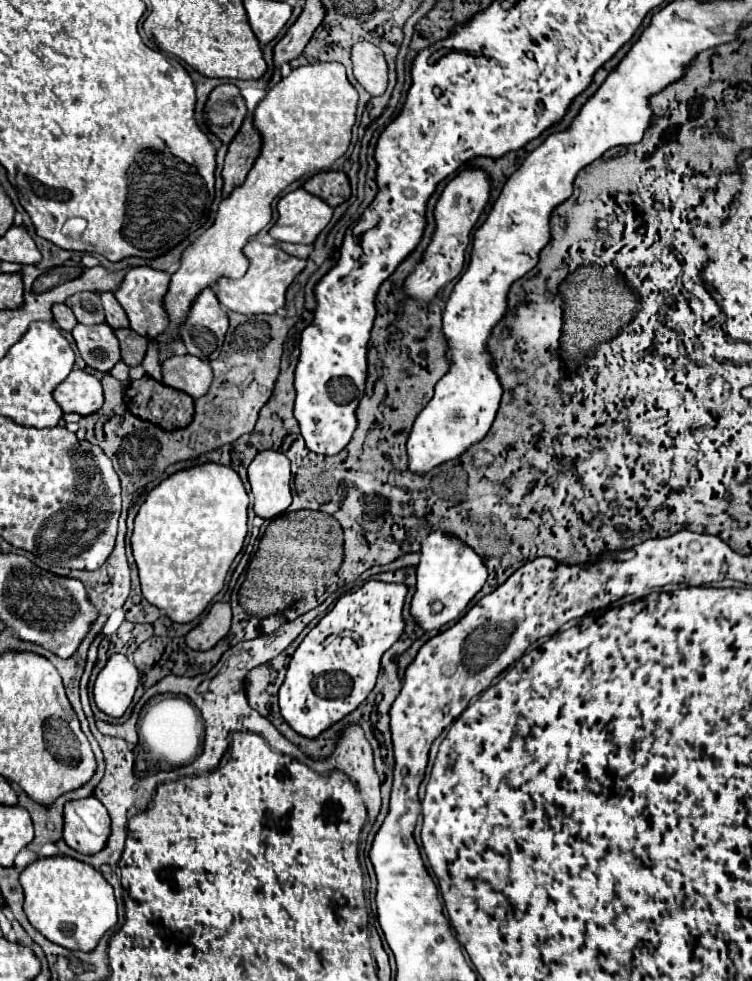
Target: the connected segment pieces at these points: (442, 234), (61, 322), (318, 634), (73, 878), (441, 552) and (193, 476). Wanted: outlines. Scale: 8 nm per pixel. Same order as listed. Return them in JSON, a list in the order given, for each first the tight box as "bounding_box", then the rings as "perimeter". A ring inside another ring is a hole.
[{"bounding_box":[405,169,489,301],"perimeter":[[[467,169],[447,183],[435,207],[437,229],[433,241],[427,247],[423,261],[415,267],[415,271],[405,281],[405,291],[411,297],[417,297],[419,301],[431,301],[449,281],[453,281],[461,273],[465,261],[465,249],[471,243],[471,231],[483,207],[487,205],[487,199],[489,199],[489,179],[487,173],[481,169]]]},{"bounding_box":[53,305,83,366],"perimeter":[[[55,305],[53,307],[53,319],[55,319],[55,323],[59,325],[59,329],[63,329],[62,333],[64,337],[69,341],[70,346],[71,346],[71,341],[73,341],[73,345],[75,345],[75,349],[73,349],[75,353],[75,365],[77,366],[77,357],[83,361],[76,343],[73,339],[73,336],[71,334],[71,329],[77,325],[77,319],[75,319],[75,315],[73,315],[73,311],[67,307],[67,305]],[[79,353],[79,355],[77,355]]]},{"bounding_box":[279,581,407,739],"perimeter":[[[367,581],[359,591],[343,595],[305,635],[279,689],[281,715],[291,729],[307,739],[317,739],[367,699],[375,687],[383,653],[405,629],[401,617],[405,595],[407,587],[403,583]]]},{"bounding_box":[21,857,117,953],"perimeter":[[[43,857],[31,863],[21,873],[21,885],[25,891],[23,909],[31,925],[45,935],[51,943],[57,943],[71,951],[89,953],[97,947],[99,939],[117,923],[117,903],[113,887],[93,867],[71,857]]]},{"bounding_box":[409,531,487,631],"perimeter":[[[433,531],[429,533],[429,537],[423,541],[421,547],[417,585],[409,607],[411,617],[425,631],[441,629],[445,623],[465,615],[471,599],[481,591],[485,581],[487,581],[487,569],[483,567],[483,561],[471,547],[463,545],[459,539],[447,533]]]},{"bounding_box":[131,463,250,623],"perimeter":[[[217,463],[179,471],[151,489],[131,535],[143,597],[175,623],[197,619],[223,589],[227,571],[243,549],[250,506],[239,475]]]}]

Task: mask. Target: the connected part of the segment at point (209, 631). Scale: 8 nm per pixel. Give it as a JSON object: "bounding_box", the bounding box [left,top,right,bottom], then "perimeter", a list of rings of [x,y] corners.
{"bounding_box":[185,603,231,651],"perimeter":[[[215,603],[207,617],[185,637],[185,641],[195,651],[209,651],[229,633],[229,629],[231,629],[229,603]]]}

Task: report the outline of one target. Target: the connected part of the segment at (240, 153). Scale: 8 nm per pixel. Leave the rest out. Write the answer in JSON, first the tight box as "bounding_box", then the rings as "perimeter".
{"bounding_box":[223,115,261,197],"perimeter":[[[247,115],[239,135],[235,135],[235,139],[231,141],[227,157],[225,157],[223,197],[227,197],[233,191],[233,187],[237,187],[245,181],[245,177],[247,177],[249,169],[253,167],[253,163],[257,161],[259,153],[261,153],[261,135],[259,135],[259,131],[255,131],[253,115]]]}

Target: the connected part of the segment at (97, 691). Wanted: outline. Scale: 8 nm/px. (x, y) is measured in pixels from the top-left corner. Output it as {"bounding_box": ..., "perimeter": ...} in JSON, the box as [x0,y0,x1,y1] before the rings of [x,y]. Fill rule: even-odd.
{"bounding_box":[93,653,139,719],"perimeter":[[[115,653],[101,669],[95,681],[93,689],[95,703],[105,715],[119,719],[131,705],[137,685],[139,685],[137,667],[129,661],[129,657]]]}

